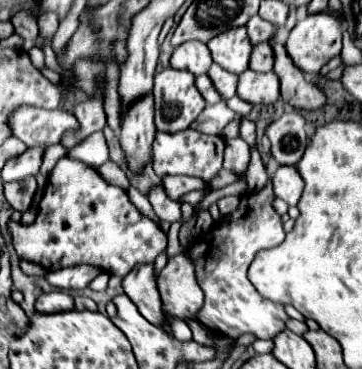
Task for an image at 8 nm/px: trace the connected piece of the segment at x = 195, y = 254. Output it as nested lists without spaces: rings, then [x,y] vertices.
[[[269,177],[265,189],[261,189],[261,191],[257,191],[257,193],[251,193],[251,195],[247,193],[247,197],[243,195],[241,201],[239,201],[239,207],[237,207],[233,213],[223,215],[221,221],[219,221],[209,233],[199,235],[197,241],[187,249],[189,259],[191,259],[193,265],[195,265],[197,283],[199,283],[199,287],[201,287],[203,293],[205,293],[205,303],[203,303],[203,307],[199,309],[197,319],[199,319],[209,331],[213,331],[215,335],[223,335],[223,337],[229,337],[229,339],[237,339],[237,337],[241,337],[241,335],[245,335],[245,333],[251,333],[251,335],[255,335],[257,339],[273,339],[277,333],[281,333],[281,331],[285,329],[285,323],[289,321],[289,315],[285,313],[285,305],[261,297],[261,295],[257,293],[257,289],[251,285],[251,281],[247,279],[247,269],[249,269],[255,253],[257,253],[259,249],[263,249],[265,245],[279,245],[279,243],[285,239],[283,221],[281,221],[281,215],[273,209],[273,199],[275,199],[275,193],[273,193],[271,177]]]

